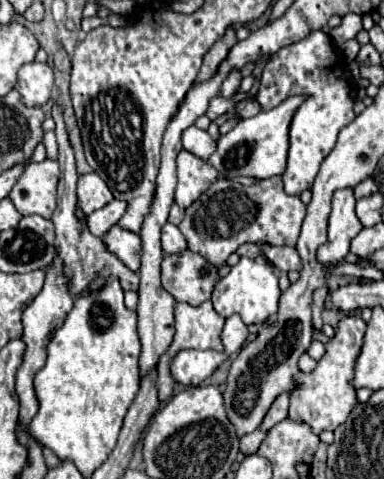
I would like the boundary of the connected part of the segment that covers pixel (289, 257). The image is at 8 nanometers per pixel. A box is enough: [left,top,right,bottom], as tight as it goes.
[261,245,303,271]

